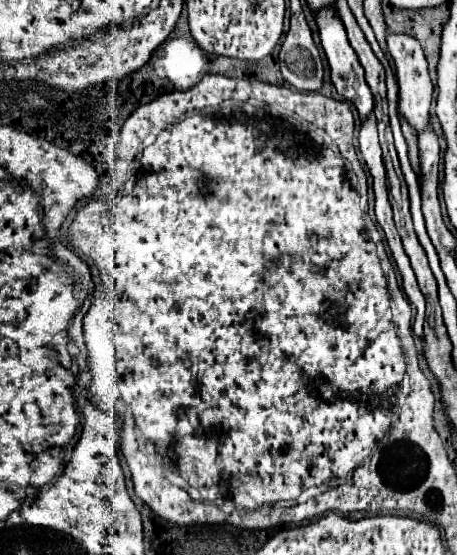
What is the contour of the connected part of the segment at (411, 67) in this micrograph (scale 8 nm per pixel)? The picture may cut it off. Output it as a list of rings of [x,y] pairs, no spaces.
[[[395,35],[395,37],[387,37],[387,51],[393,57],[395,69],[397,69],[399,111],[405,117],[405,121],[411,125],[415,135],[421,135],[421,131],[425,131],[425,127],[429,123],[429,105],[431,105],[431,95],[433,95],[433,83],[429,79],[423,49],[417,39],[413,39],[409,35]]]

